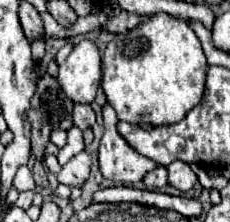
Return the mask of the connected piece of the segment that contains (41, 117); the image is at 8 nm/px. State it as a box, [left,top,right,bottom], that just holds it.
[29,74,73,186]

